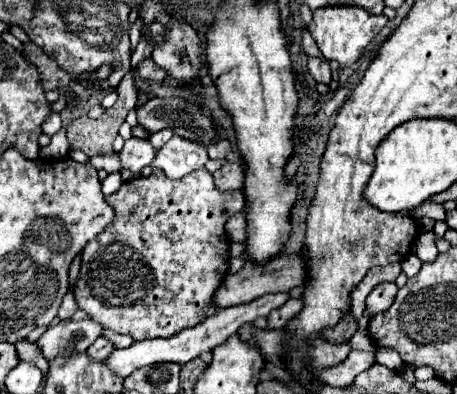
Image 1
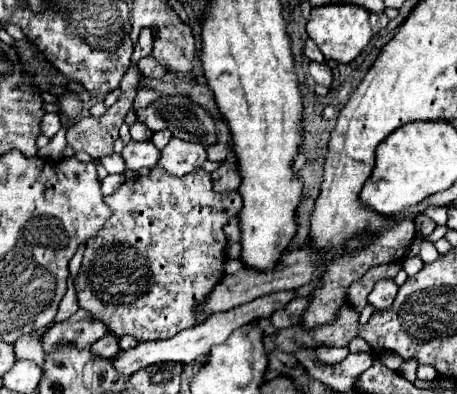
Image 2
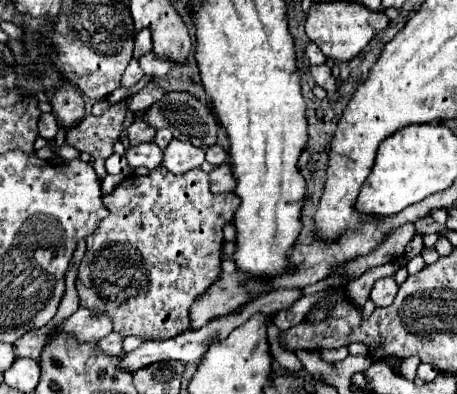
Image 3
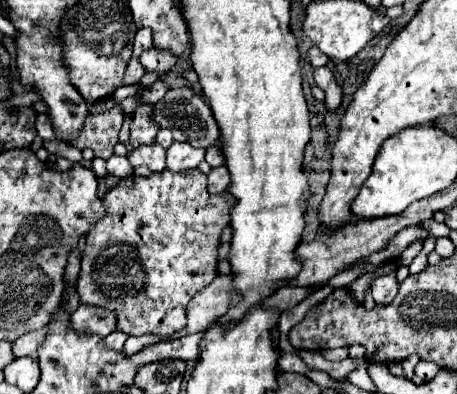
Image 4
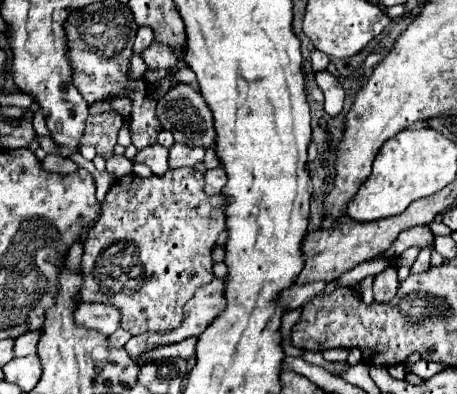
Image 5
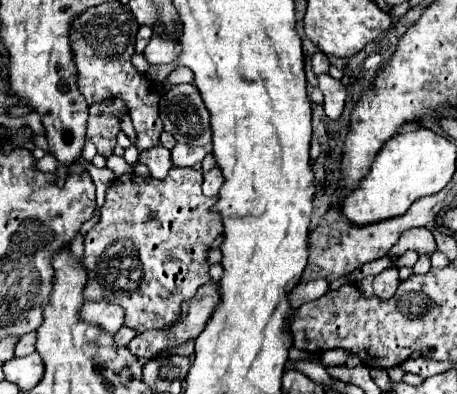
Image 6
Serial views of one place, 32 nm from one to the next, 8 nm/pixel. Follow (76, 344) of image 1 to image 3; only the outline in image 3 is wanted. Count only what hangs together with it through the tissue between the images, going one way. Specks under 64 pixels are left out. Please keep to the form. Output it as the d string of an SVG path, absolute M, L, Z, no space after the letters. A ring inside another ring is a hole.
M80 306L64 322L64 332L76 336L78 340L100 340L112 332L112 320L106 314Z

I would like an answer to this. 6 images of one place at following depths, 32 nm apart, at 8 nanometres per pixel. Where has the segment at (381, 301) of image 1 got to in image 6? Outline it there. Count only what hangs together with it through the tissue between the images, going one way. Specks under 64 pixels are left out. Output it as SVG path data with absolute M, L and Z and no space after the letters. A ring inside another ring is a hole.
M390 266L390 268L382 270L374 278L374 294L380 296L382 300L388 300L388 296L394 296L398 284L400 284L400 280L398 280L398 268Z

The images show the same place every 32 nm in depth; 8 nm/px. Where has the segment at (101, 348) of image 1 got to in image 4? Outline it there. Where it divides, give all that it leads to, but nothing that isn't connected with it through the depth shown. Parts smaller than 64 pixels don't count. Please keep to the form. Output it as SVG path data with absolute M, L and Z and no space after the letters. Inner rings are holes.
M116 330L116 332L112 332L110 336L106 336L106 338L104 338L104 344L106 344L106 348L110 348L110 350L114 350L114 352L122 352L126 338L128 338L128 334L126 334L126 332Z

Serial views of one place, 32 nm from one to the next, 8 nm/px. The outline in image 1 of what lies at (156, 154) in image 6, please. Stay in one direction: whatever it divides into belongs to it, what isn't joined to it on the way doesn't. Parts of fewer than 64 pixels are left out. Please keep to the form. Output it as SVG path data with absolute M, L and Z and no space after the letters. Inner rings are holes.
M130 138L124 142L124 148L118 156L120 156L120 162L126 170L132 170L138 174L144 166L152 164L152 160L156 156L156 148L148 140Z

